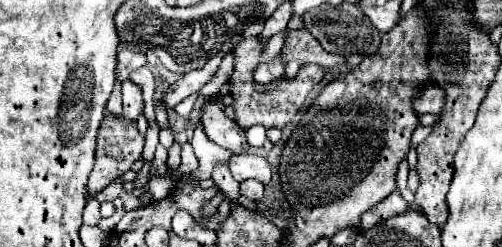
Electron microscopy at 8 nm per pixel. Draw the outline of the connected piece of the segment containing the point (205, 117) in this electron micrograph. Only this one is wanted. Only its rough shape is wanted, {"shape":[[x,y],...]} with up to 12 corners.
{"shape":[[226,82],[201,107],[207,137],[231,153],[245,153],[245,131],[223,115]]}

